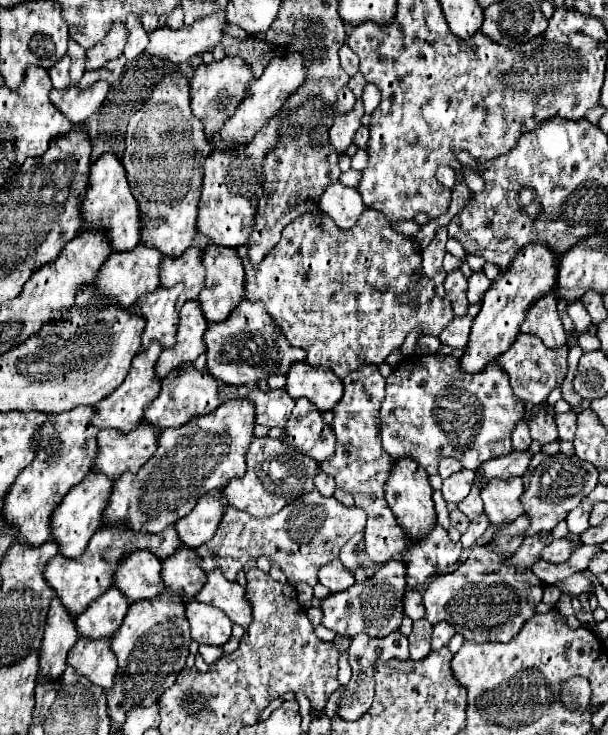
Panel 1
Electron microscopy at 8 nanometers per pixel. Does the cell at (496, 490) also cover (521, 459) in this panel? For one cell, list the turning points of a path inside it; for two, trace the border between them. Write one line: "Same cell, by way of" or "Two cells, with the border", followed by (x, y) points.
Two cells, with the border (479, 489), (484, 488), (486, 484), (489, 484), (489, 481), (496, 480), (496, 478), (507, 480), (508, 478), (514, 476), (522, 477)

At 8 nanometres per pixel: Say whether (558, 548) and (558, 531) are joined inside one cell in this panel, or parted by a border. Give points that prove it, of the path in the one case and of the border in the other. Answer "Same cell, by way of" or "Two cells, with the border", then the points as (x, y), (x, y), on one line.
Two cells, with the border (552, 539), (563, 539), (563, 537), (567, 537), (568, 539), (571, 539), (573, 543), (575, 543), (575, 549)

